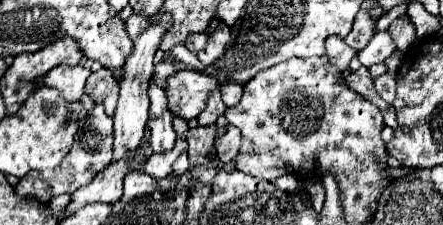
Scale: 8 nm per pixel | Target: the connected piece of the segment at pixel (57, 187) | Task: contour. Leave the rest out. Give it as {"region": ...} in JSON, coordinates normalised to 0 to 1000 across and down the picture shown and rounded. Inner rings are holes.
{"region":[[[219,462],[205,489],[205,507],[201,507],[201,524],[196,524],[196,542],[187,560],[187,578],[174,596],[169,636],[160,653],[160,676],[147,693],[140,729],[129,738],[129,756],[111,791],[102,791],[102,800],[88,800],[88,782],[74,773],[70,836],[84,836],[84,818],[93,827],[93,844],[88,853],[79,844],[74,871],[111,898],[120,871],[133,871],[133,862],[147,862],[147,853],[160,862],[178,827],[201,818],[237,738],[246,738],[251,702],[255,702],[255,524],[237,507],[237,480],[228,462]]]}

